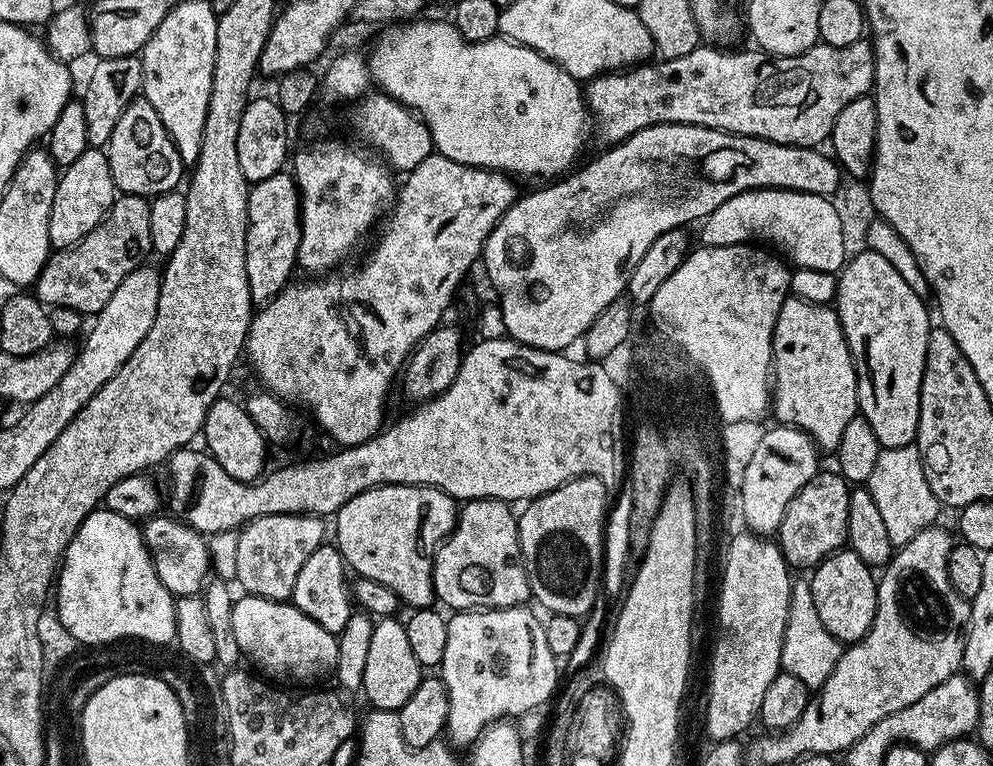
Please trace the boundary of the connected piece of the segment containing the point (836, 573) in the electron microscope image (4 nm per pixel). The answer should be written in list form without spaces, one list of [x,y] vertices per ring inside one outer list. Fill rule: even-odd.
[[[851,550],[832,553],[810,572],[814,610],[822,618],[822,626],[834,634],[841,645],[857,644],[870,630],[876,617],[877,577],[858,554]]]

